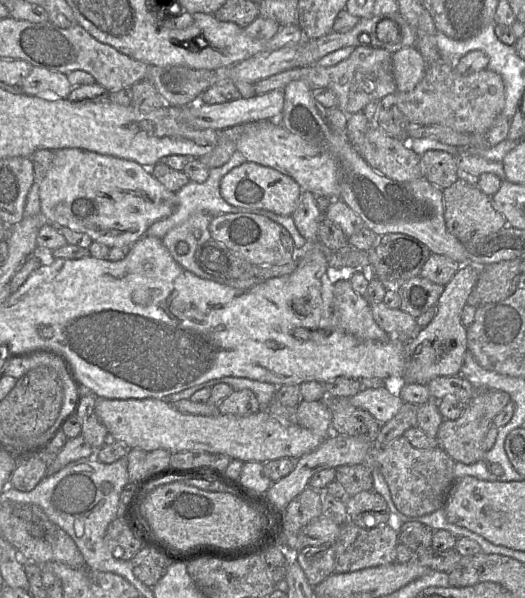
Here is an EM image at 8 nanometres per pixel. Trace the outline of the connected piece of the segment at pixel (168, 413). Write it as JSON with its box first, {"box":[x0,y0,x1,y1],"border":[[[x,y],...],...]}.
{"box":[96,398,325,464],"border":[[[97,398],[96,412],[109,433],[109,440],[123,444],[128,450],[140,449],[145,452],[153,452],[164,449],[171,454],[182,451],[225,454],[242,462],[260,462],[264,464],[280,458],[297,460],[316,449],[325,440],[299,424],[280,422],[264,409],[248,416],[222,415],[219,413],[201,416],[181,413],[167,399],[116,400]]]}

